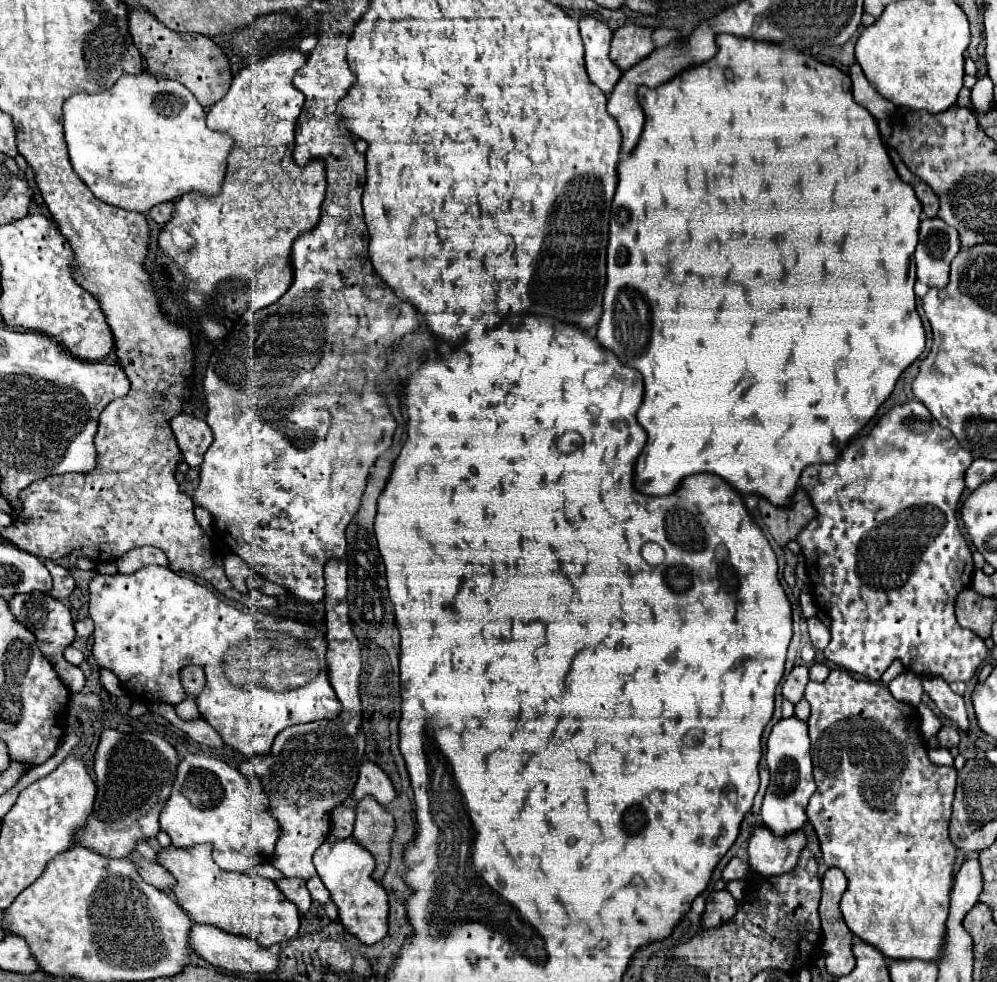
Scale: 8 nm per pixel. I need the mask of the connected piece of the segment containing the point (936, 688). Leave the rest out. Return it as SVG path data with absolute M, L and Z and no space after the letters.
M927 676L922 678L924 692L937 705L941 714L955 722L959 729L967 732L970 726L967 712L965 712L965 702L959 694L955 694L949 684L937 676Z

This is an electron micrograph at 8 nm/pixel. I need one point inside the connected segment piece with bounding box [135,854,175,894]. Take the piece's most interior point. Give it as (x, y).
(152, 873)

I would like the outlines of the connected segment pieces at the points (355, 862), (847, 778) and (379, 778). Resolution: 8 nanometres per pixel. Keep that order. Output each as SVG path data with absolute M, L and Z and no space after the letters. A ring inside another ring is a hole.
M343 838L335 842L323 842L313 856L319 878L331 892L331 900L339 908L339 920L347 932L355 934L363 944L375 944L387 936L387 916L389 916L389 898L385 888L373 880L373 856L357 844L357 840Z
M831 670L831 674L827 676L827 680L825 680L825 682L809 682L809 684L807 684L807 688L805 688L805 698L807 698L807 700L809 700L809 704L811 704L811 716L809 716L809 720L807 720L807 726L809 726L809 736L811 736L813 776L815 776L815 782L817 782L817 790L815 790L815 794L811 796L809 806L807 806L807 818L809 818L809 822L813 824L813 828L815 828L815 832L817 832L817 838L819 838L819 844L821 844L821 852L823 852L823 860L825 860L825 864L827 864L827 866L835 866L835 868L843 870L843 874L847 876L847 890L845 890L845 894L843 894L843 898L841 898L841 904L839 904L839 908L841 908L841 912L843 912L843 918L845 918L845 924L851 928L851 932L853 932L855 936L859 936L863 942L867 942L867 944L875 946L879 952L883 952L883 954L885 954L885 956L889 956L889 958L921 958L921 960L939 960L939 956L941 956L941 944L943 944L943 934L945 934L945 920L947 920L947 910L949 910L949 892L951 892L951 886L953 886L951 872L953 872L955 854L957 854L955 846L953 846L953 844L951 844L951 840L949 840L949 818L951 818L953 792L955 792L955 784L957 784L957 782L955 782L955 780L957 780L957 770L955 770L955 768L951 768L951 766L935 766L935 764L931 764L931 760L927 758L927 746L923 744L923 738L921 738L921 734L917 732L915 708L913 708L913 706L909 706L909 704L905 704L905 702L895 700L895 698L893 698L893 694L889 692L889 688L887 688L885 684L877 684L877 682L869 682L869 680L859 680L859 678L851 676L847 670ZM855 716L865 718L865 736L853 736L853 730L849 730L849 736L845 736L845 734L847 734L847 728L851 726L849 722L851 722L851 718L855 718Z
M365 760L359 768L359 780L351 794L351 802L359 804L361 798L365 796L373 796L381 806L387 806L395 800L395 790L391 786L391 780L377 764L369 760Z

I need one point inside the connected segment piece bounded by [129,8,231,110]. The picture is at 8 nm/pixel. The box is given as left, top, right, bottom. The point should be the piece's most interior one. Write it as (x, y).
(197, 62)

